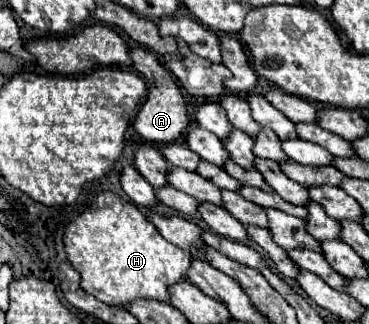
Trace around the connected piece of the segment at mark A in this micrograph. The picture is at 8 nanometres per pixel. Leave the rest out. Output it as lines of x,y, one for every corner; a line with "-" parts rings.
133,49
133,67
137,73
143,75
143,79
147,81
149,93
147,99
143,103
143,107
137,113
137,119
133,123
135,131
147,141
147,143
155,143
155,145
169,145
179,141
185,135
185,129
189,127
189,115
187,115
187,107
185,107
185,99
175,83
175,79
171,77
171,73
159,63
159,59
147,51
147,49

